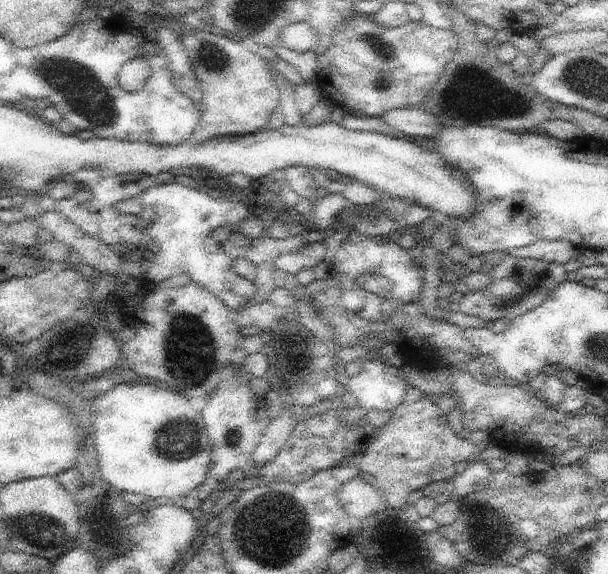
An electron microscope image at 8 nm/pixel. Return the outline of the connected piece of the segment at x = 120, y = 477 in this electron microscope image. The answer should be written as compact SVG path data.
M119 382L115 388L100 392L91 401L91 412L95 410L95 432L97 456L101 476L121 492L147 494L157 500L169 502L175 496L194 495L199 484L209 476L213 466L213 444L207 434L202 414L197 414L189 399L161 385Z

